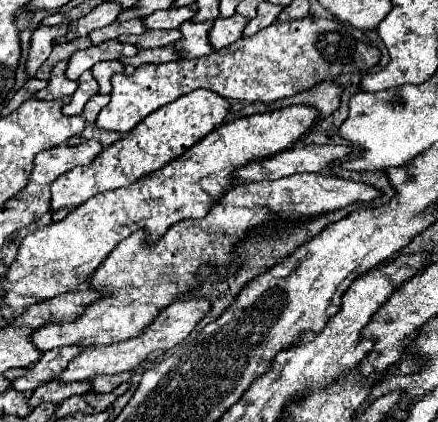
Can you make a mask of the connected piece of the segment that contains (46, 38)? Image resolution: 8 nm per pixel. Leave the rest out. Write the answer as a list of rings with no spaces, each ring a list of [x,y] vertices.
[[[41,25],[31,39],[31,51],[29,51],[29,59],[27,59],[27,75],[35,75],[35,71],[45,63],[45,59],[49,57],[57,37],[67,35],[67,27],[63,25],[55,25],[55,27],[45,27]]]

